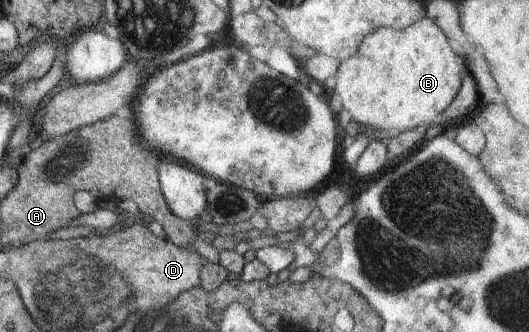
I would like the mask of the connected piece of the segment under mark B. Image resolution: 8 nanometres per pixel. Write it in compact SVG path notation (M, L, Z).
M426 16L405 30L383 27L365 36L357 54L340 61L334 90L353 122L382 131L389 130L393 134L400 133L430 124L435 116L445 112L462 85L461 64L462 59L450 48L446 34Z

